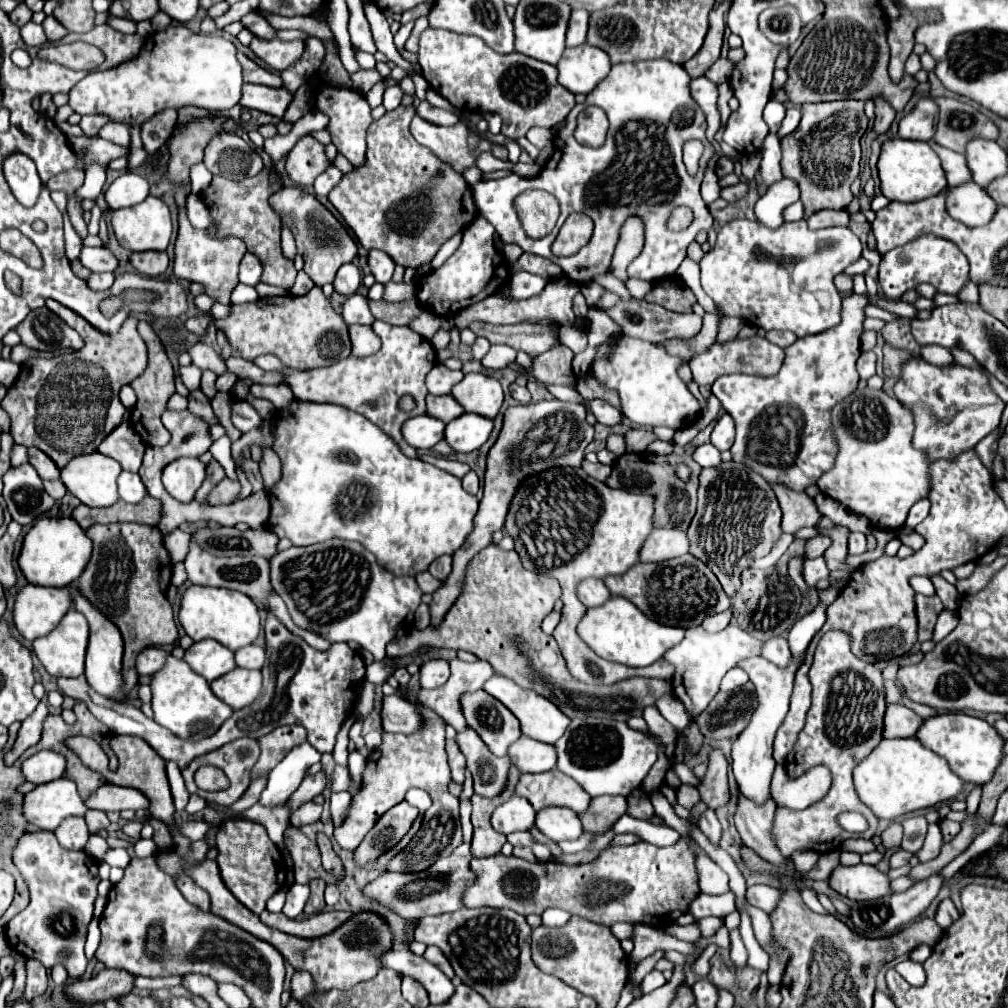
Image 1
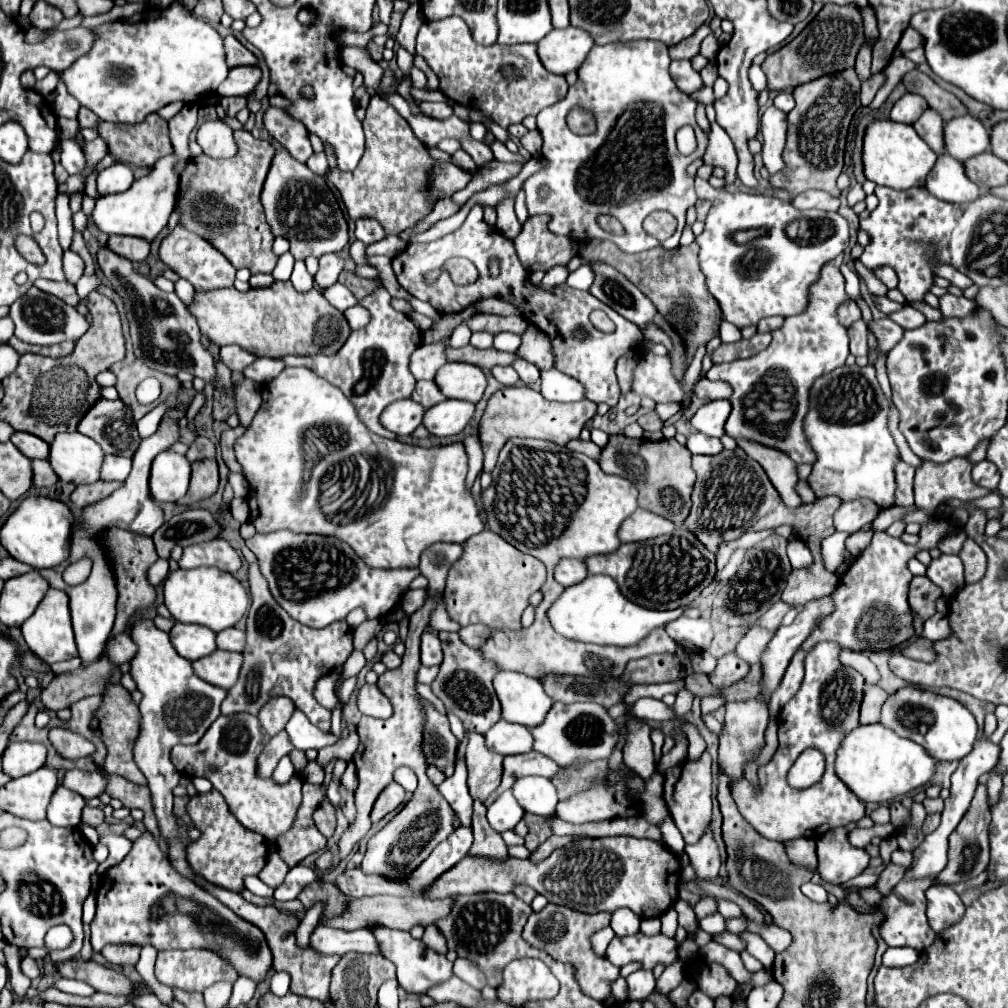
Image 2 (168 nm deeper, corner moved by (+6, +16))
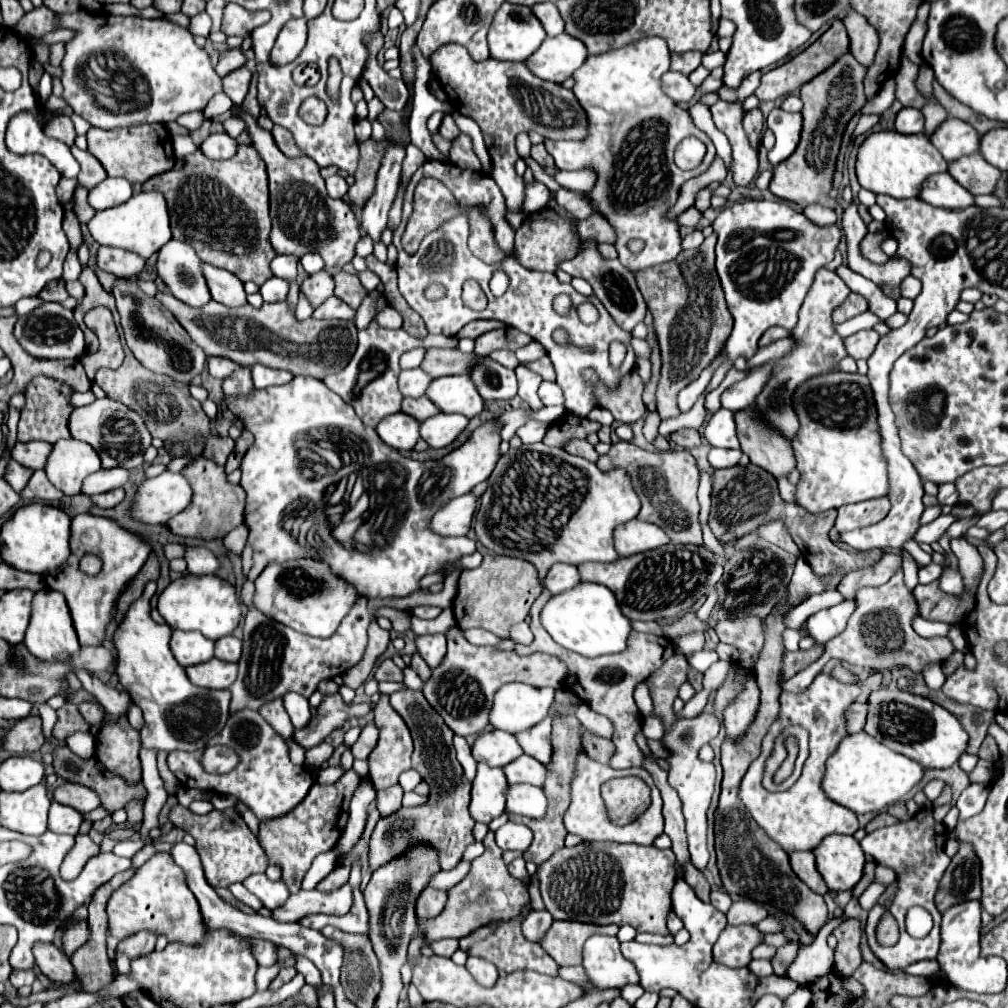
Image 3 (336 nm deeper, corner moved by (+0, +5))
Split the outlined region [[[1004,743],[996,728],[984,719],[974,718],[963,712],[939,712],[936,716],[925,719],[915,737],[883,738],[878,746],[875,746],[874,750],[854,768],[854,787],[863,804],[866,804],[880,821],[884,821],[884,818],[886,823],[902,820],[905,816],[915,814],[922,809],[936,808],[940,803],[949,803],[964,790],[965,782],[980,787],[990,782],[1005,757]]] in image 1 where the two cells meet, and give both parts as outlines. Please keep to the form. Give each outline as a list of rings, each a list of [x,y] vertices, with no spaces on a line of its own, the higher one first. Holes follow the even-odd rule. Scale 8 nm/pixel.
[[[939,712],[936,716],[925,719],[915,737],[921,744],[925,744],[926,748],[946,759],[952,771],[958,774],[964,783],[971,782],[980,787],[994,778],[998,766],[1005,757],[1005,741],[996,728],[984,719],[974,718],[963,712]]]
[[[916,737],[883,738],[878,746],[875,746],[874,750],[854,768],[853,780],[856,792],[863,804],[866,804],[880,821],[886,818],[886,823],[902,820],[905,816],[910,816],[925,808],[936,808],[940,803],[949,803],[964,790],[965,784],[962,778],[952,771],[946,759],[942,759],[942,756],[926,748],[925,744],[921,744]]]

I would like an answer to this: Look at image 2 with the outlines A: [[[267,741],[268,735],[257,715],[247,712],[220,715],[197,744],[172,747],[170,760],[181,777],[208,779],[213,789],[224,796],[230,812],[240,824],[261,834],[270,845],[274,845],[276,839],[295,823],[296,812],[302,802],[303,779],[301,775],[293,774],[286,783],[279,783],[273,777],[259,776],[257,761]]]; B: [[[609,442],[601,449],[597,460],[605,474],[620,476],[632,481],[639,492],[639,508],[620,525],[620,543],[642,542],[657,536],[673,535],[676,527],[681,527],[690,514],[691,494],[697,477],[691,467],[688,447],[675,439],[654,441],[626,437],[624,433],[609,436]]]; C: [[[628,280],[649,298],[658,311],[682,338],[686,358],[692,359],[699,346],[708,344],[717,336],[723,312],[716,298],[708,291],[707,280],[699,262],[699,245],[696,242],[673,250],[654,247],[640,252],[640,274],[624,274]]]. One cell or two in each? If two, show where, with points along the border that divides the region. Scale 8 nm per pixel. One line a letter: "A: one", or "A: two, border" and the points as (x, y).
A: one
B: two, border (639, 508), (642, 507), (666, 517), (677, 526)
C: one

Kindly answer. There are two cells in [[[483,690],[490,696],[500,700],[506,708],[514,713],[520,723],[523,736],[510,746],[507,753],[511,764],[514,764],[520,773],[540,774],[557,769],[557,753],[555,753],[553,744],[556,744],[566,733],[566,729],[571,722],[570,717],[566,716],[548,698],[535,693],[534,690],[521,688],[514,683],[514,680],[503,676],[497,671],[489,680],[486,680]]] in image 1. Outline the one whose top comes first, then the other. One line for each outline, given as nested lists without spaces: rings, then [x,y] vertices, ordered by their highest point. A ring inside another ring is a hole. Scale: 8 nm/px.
[[[495,671],[489,680],[486,680],[483,685],[483,690],[490,696],[497,698],[510,709],[514,716],[518,718],[521,726],[522,734],[530,739],[538,740],[538,742],[545,742],[545,744],[556,744],[568,728],[571,719],[566,716],[558,706],[552,703],[548,698],[544,698],[541,694],[535,693],[534,690],[527,690],[521,688],[514,680],[503,676],[500,672]]]
[[[524,735],[510,746],[507,757],[520,773],[540,774],[557,769],[555,747]]]

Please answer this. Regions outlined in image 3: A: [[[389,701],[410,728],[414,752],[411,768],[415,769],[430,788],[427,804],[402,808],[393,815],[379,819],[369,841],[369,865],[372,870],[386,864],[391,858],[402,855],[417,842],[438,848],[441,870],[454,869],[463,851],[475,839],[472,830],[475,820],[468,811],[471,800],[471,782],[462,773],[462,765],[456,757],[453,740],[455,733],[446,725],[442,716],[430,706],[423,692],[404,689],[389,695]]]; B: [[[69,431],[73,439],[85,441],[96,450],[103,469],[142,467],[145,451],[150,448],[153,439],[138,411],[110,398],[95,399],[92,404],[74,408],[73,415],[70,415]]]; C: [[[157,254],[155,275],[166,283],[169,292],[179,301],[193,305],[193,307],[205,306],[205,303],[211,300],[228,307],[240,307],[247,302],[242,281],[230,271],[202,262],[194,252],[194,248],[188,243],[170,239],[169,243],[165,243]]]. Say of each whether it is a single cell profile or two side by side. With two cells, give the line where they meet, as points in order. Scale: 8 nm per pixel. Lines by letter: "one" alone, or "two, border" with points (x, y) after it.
A: one
B: one
C: two, border (202, 262), (200, 265), (202, 277), (211, 299)

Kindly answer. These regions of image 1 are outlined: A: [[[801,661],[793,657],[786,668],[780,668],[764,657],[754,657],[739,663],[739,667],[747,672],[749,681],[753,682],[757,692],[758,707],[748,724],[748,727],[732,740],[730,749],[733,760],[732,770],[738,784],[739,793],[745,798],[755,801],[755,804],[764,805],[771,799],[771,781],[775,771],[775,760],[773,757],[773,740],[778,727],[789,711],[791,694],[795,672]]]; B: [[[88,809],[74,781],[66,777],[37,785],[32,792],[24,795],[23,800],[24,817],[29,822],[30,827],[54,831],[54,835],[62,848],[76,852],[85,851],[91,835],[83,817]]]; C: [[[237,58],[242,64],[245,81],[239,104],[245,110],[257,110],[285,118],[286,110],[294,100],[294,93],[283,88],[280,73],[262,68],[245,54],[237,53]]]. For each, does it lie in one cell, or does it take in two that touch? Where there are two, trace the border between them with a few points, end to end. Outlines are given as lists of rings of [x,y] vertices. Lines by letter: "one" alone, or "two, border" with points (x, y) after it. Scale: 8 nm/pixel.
A: one
B: two, border (82, 817), (72, 816), (65, 819), (55, 831)
C: two, border (245, 83), (251, 82), (272, 87), (282, 87)

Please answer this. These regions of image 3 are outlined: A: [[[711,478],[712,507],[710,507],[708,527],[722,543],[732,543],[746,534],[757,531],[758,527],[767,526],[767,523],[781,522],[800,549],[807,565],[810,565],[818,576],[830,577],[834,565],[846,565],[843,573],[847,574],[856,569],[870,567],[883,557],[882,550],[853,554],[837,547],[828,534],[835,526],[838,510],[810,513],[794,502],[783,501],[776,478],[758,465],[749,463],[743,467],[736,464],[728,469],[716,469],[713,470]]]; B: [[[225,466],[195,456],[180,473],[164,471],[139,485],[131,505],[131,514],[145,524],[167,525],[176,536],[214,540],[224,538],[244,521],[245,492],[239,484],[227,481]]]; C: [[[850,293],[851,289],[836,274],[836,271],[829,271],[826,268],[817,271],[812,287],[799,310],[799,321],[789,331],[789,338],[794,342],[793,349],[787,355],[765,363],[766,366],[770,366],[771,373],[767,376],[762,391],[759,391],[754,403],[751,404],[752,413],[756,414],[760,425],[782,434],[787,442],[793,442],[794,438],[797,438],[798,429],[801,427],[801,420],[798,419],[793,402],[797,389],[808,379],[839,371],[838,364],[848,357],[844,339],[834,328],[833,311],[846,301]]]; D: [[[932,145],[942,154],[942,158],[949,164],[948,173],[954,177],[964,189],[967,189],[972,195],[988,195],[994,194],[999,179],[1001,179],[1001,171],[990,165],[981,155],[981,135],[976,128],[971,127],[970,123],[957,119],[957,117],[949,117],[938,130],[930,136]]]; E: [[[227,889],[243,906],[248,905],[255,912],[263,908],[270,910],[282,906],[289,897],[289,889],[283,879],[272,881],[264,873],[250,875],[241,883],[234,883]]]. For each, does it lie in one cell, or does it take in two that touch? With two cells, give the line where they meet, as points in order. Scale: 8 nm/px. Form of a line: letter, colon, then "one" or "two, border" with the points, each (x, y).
A: one
B: two, border (181, 471), (191, 487), (192, 496), (187, 507), (178, 512), (167, 524)
C: one
D: two, border (979, 153), (969, 154), (966, 157), (960, 157), (948, 163)
E: two, border (243, 882), (261, 900), (264, 907)

